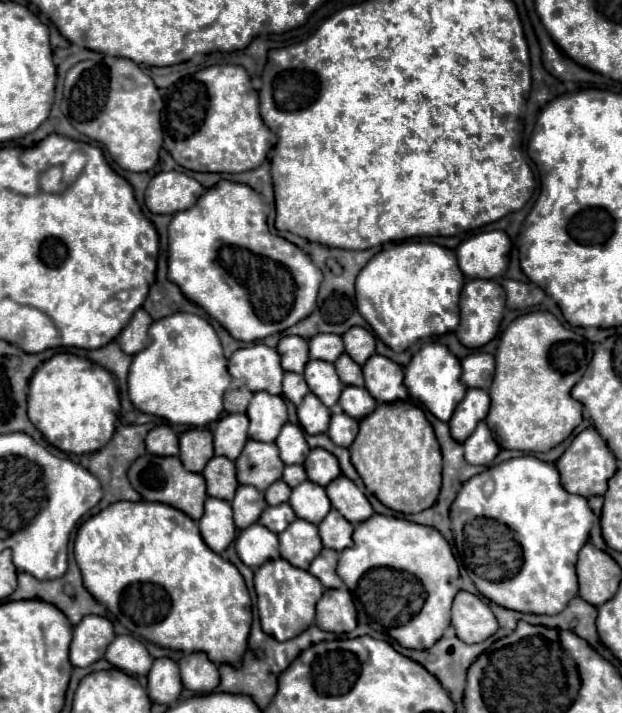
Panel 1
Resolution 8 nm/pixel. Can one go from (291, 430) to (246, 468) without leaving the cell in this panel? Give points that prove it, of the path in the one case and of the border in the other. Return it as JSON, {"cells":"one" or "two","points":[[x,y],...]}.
{"cells":"two","points":[[275,443],[278,446],[281,460],[286,465]]}

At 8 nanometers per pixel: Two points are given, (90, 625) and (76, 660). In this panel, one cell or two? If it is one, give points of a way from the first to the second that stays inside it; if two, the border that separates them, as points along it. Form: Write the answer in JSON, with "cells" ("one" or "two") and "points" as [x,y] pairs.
{"cells":"one","points":[[76,654]]}

